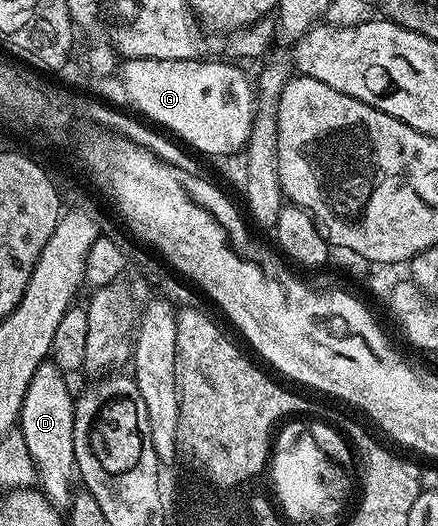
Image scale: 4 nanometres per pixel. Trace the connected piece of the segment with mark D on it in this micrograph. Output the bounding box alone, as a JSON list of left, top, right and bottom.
[19,361,75,509]

